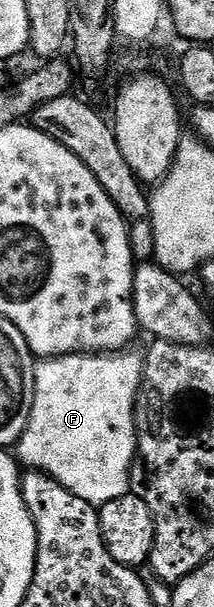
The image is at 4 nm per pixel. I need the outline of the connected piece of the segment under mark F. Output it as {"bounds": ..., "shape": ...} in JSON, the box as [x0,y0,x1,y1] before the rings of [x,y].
{"bounds":[17,353,143,505],"shape":[[[131,353],[61,355],[40,362],[35,368],[35,400],[31,416],[17,444],[17,455],[28,468],[42,471],[57,480],[69,493],[102,505],[128,494],[131,487],[131,462],[137,459],[135,400],[143,381],[143,359]]]}

